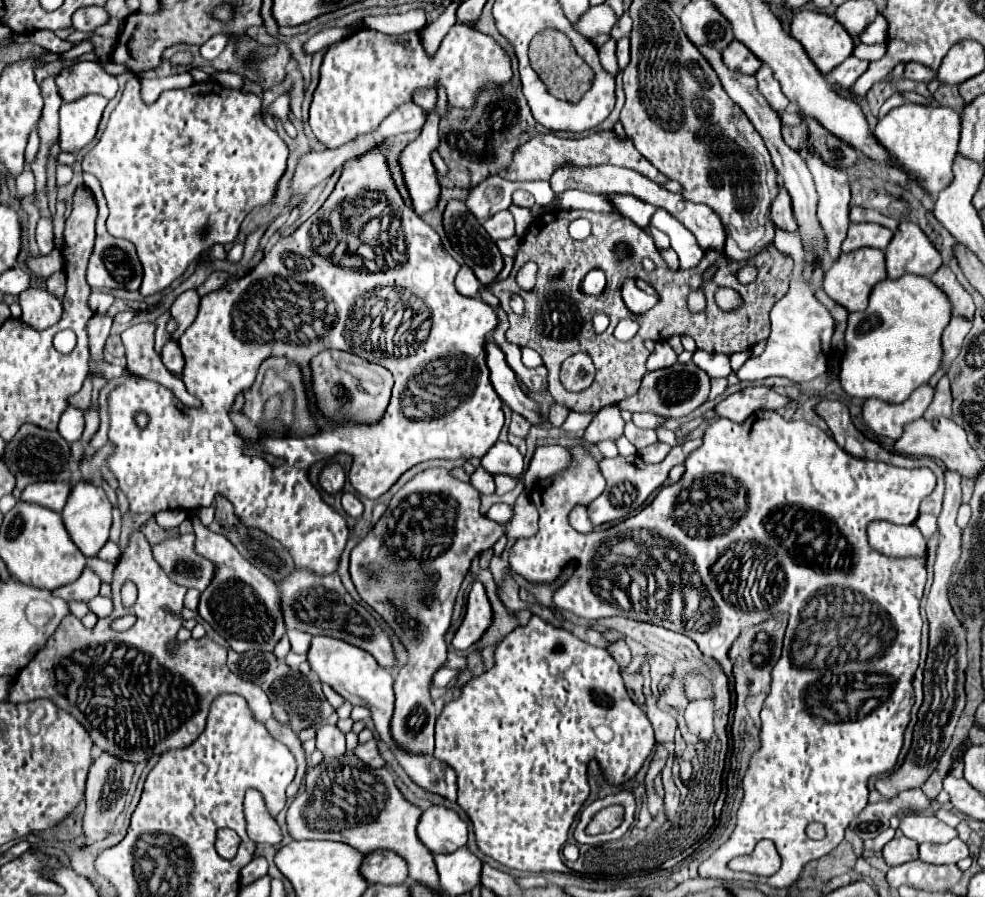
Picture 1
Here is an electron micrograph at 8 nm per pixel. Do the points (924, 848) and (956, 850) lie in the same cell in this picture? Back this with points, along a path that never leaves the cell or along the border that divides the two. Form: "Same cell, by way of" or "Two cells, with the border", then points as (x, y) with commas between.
Same cell, by way of (940, 854)

